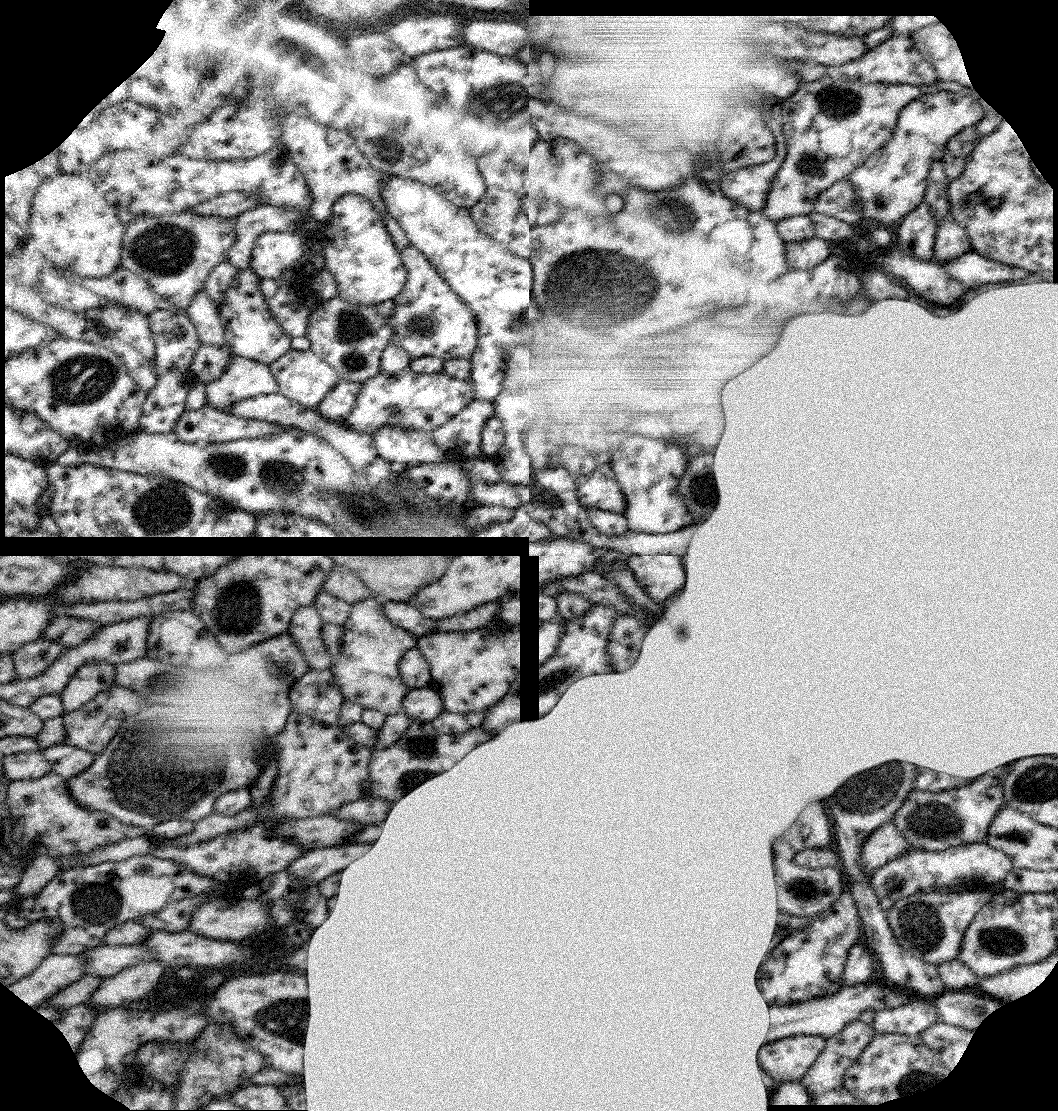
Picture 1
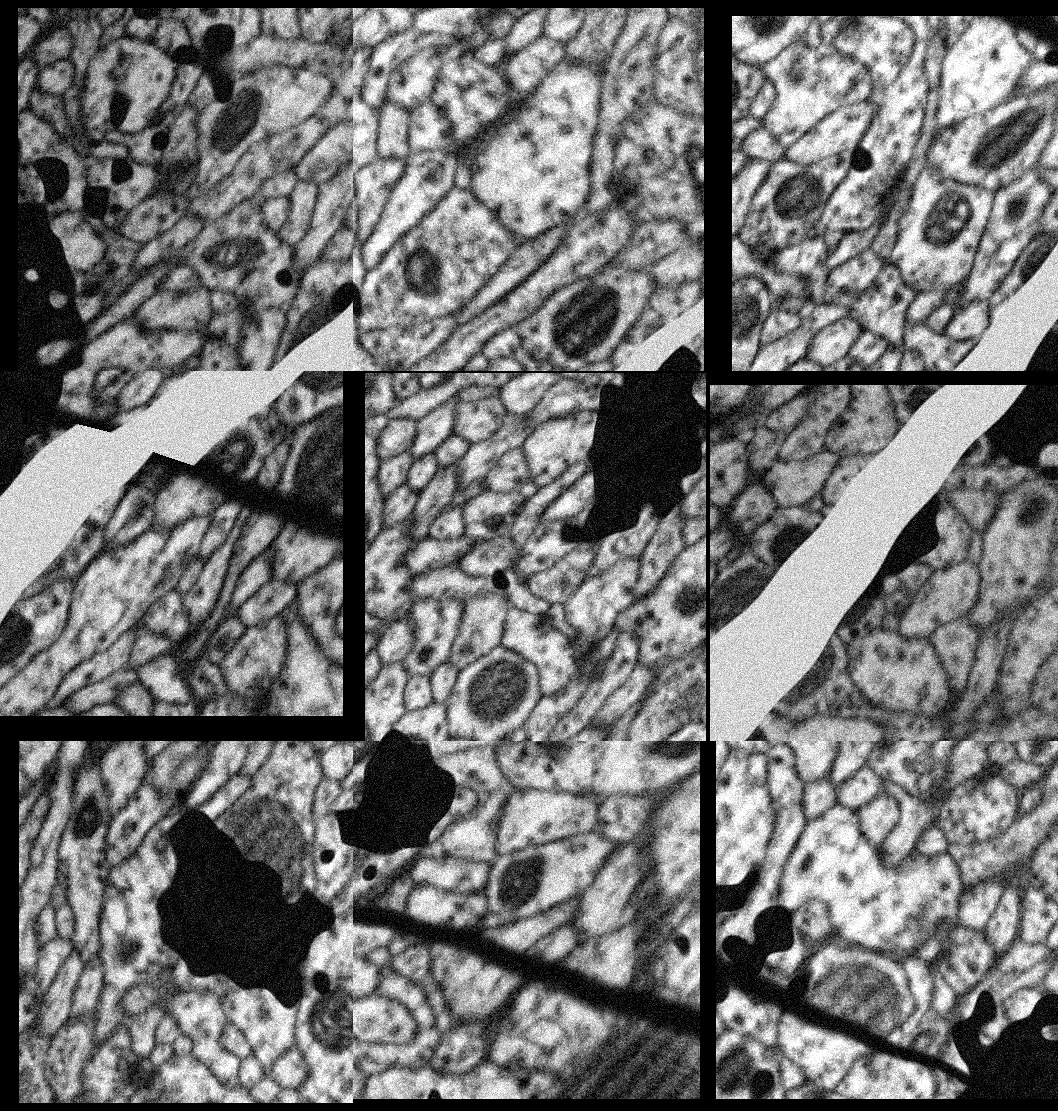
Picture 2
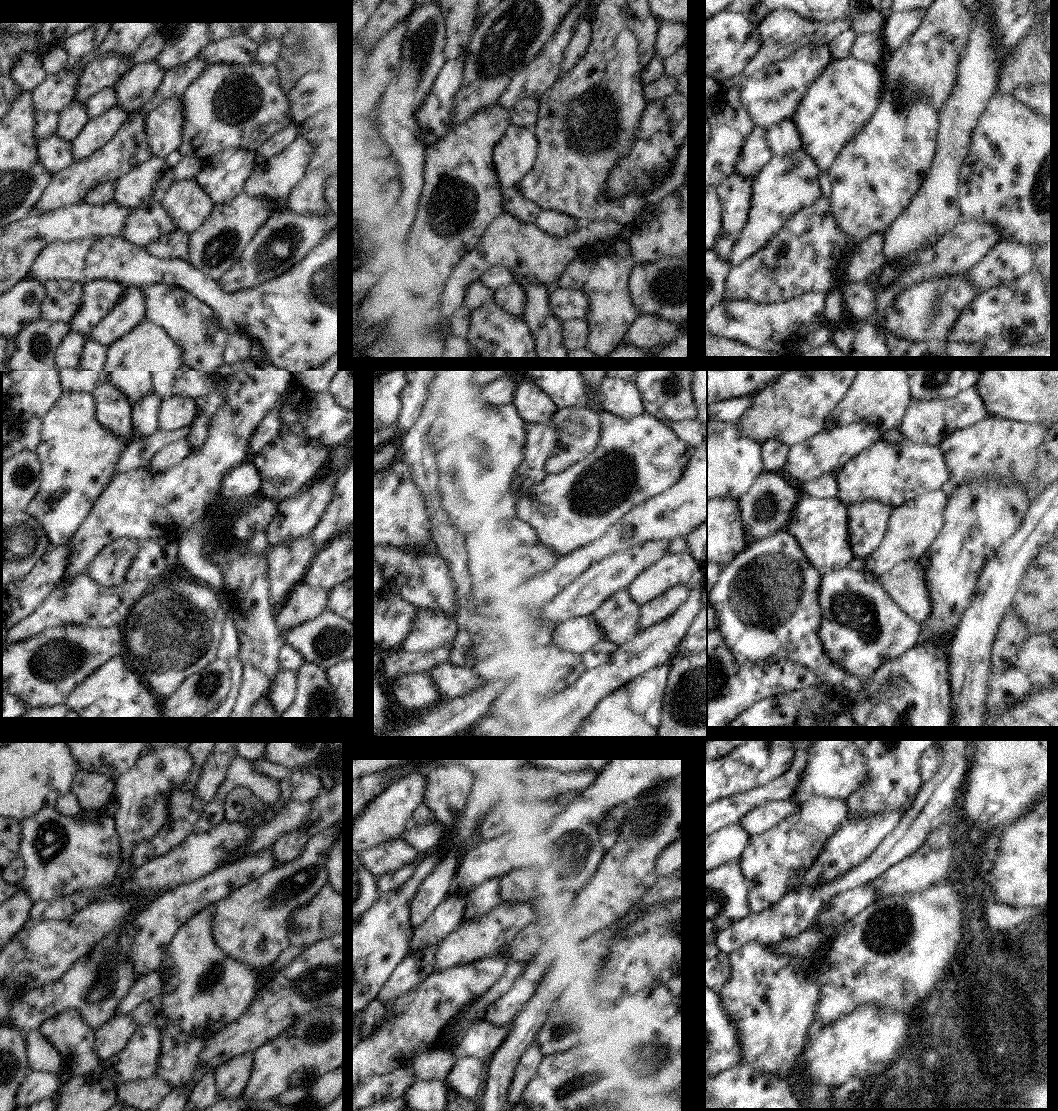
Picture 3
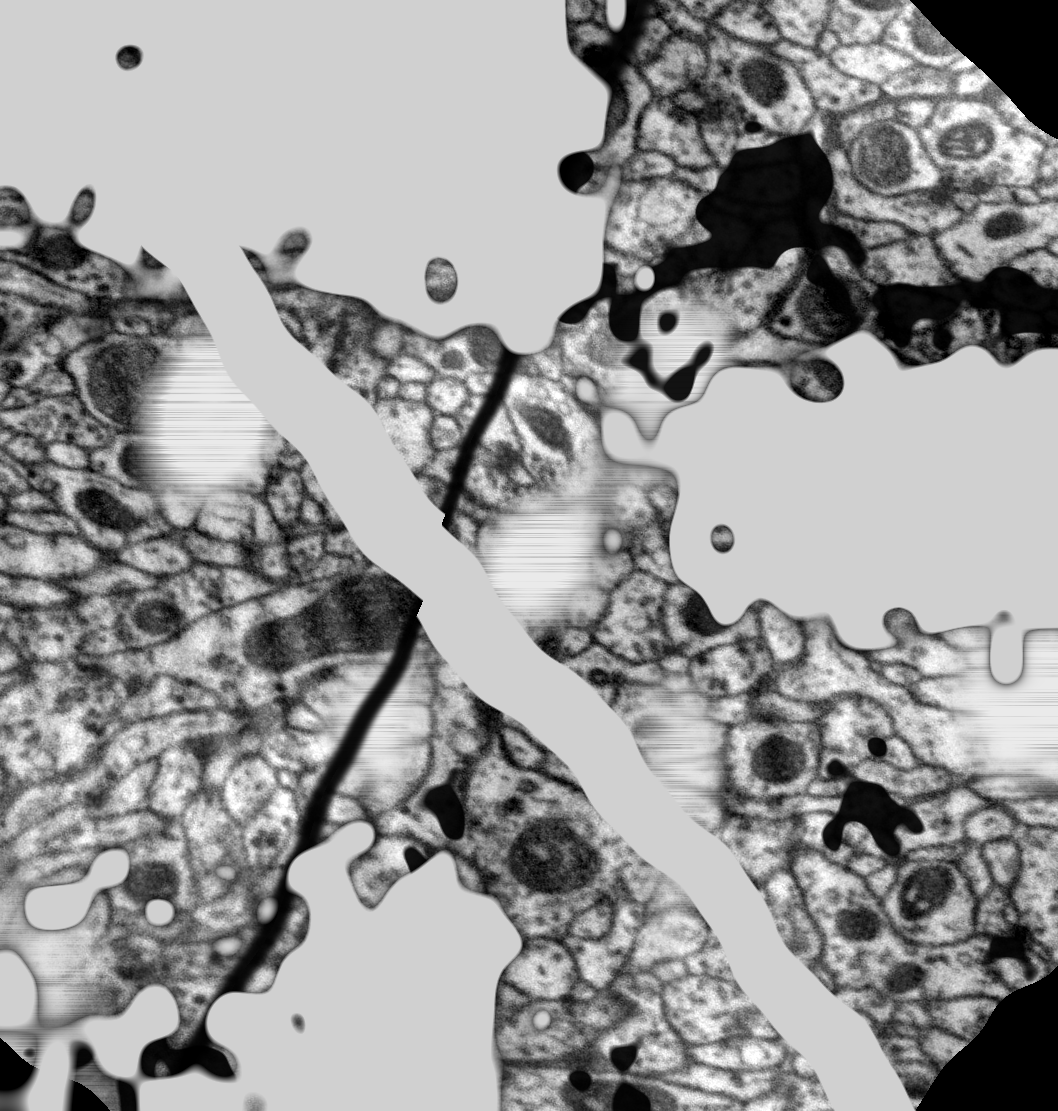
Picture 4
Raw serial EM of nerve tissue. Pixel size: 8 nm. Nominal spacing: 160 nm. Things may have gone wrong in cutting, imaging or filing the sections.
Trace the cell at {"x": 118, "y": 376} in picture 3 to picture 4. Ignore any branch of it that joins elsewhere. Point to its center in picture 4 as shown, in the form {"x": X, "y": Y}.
{"x": 664, "y": 127}

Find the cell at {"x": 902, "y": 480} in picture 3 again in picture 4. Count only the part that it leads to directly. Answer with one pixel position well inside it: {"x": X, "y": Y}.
{"x": 253, "y": 779}

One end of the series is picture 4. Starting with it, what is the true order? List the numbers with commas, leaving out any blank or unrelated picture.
4, 1, 2, 3

